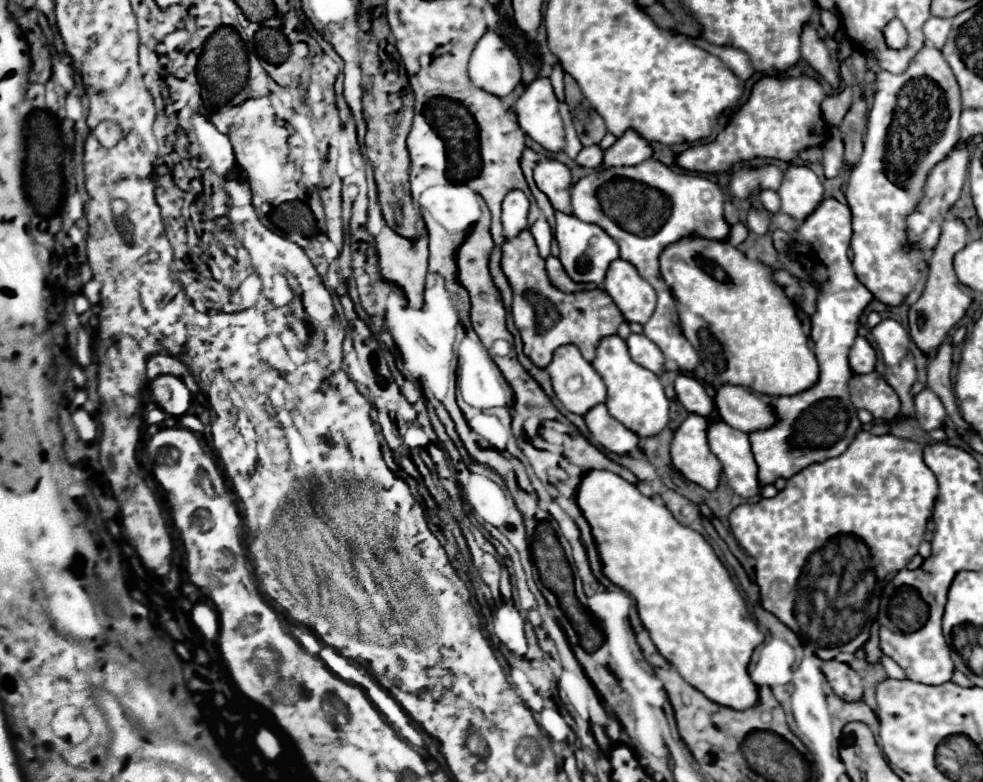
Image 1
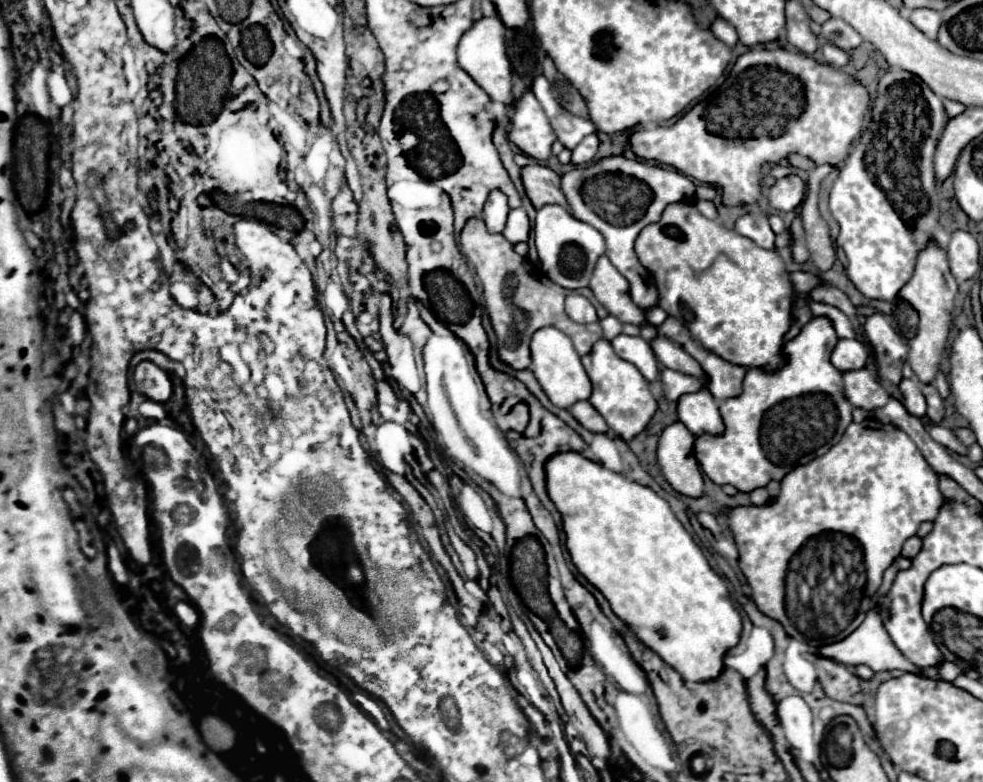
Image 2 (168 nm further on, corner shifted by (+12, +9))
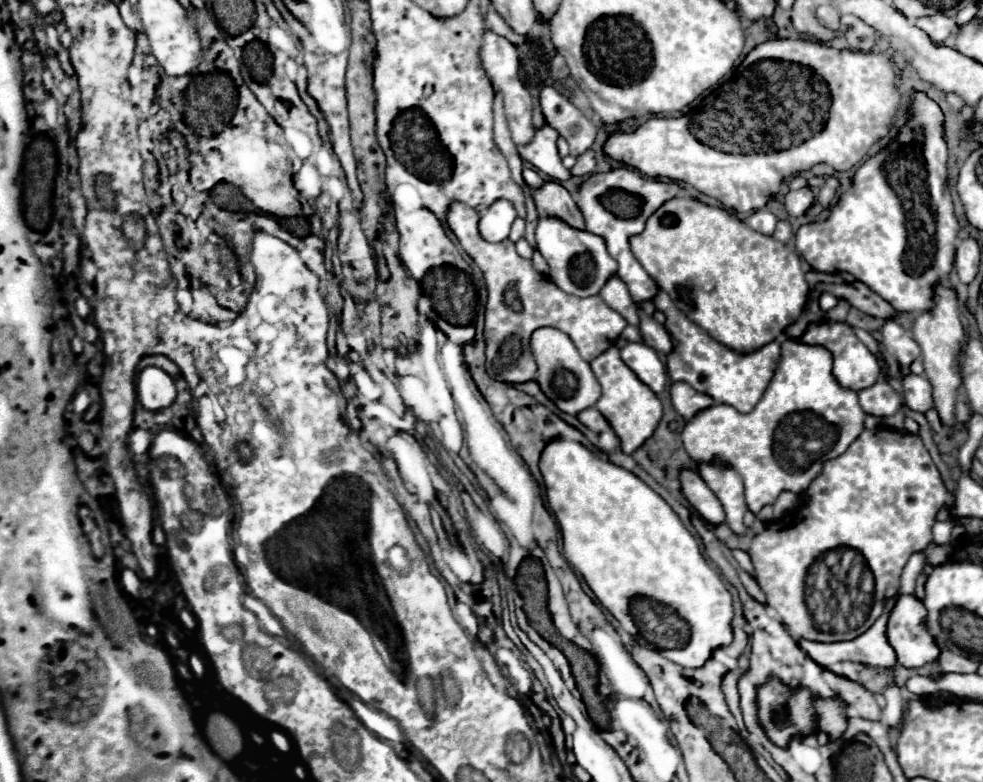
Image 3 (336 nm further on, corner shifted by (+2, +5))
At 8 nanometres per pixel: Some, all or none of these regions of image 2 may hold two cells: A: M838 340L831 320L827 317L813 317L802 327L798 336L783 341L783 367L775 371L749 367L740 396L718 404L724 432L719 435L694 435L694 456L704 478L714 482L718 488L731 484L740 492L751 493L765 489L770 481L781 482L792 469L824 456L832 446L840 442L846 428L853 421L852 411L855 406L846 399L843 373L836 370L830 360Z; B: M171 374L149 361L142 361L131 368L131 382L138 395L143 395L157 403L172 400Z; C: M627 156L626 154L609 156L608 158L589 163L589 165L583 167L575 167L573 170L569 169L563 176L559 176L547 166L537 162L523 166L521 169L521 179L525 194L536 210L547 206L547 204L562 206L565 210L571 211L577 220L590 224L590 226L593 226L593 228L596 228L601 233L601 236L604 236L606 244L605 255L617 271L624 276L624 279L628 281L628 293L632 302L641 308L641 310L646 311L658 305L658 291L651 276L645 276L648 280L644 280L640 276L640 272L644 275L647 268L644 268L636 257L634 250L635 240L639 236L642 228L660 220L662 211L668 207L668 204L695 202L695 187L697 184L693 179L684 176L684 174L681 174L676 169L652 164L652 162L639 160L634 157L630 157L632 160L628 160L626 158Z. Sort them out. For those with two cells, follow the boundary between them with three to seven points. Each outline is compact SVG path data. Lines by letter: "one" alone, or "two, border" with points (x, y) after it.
A: one
B: one
C: two, border (561, 176), (560, 189), (571, 210)

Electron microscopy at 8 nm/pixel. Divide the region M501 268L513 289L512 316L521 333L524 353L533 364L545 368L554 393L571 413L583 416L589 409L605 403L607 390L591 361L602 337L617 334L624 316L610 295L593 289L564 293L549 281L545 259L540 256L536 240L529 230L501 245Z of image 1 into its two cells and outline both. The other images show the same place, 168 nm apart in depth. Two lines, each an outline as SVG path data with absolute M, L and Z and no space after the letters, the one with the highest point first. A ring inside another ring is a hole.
M529 230L501 245L501 268L513 289L512 316L521 333L524 353L533 364L546 368L552 362L554 351L561 345L576 345L582 357L591 362L602 337L617 334L624 316L610 295L593 289L577 293L564 293L549 281L545 259L540 256L536 240Z
M568 344L558 347L554 351L552 362L545 369L551 378L555 396L569 412L583 416L595 405L605 403L607 390L604 381L591 362L582 357L576 345Z

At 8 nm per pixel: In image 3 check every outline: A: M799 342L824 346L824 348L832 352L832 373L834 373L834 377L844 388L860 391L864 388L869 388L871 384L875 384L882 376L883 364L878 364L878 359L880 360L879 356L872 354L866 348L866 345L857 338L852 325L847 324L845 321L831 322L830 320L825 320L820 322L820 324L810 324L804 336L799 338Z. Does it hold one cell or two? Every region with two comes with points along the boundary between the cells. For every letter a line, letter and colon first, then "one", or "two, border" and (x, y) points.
A: one

